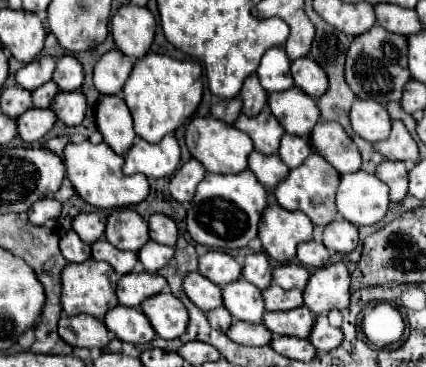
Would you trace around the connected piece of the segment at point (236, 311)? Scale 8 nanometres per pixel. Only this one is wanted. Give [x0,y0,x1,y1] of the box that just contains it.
[222,278,266,324]

